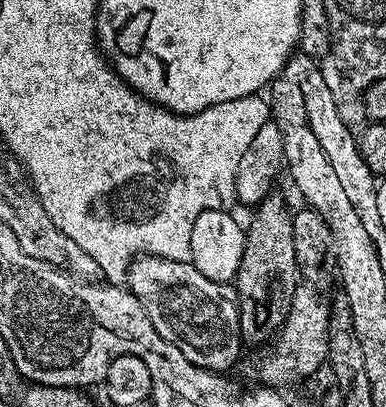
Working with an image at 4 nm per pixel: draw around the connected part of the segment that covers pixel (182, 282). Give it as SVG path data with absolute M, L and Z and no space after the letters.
M145 255L131 261L125 284L139 299L145 314L149 314L153 330L157 330L165 342L173 342L189 362L220 374L234 366L241 345L239 305L224 285L205 278L205 274L189 262Z

